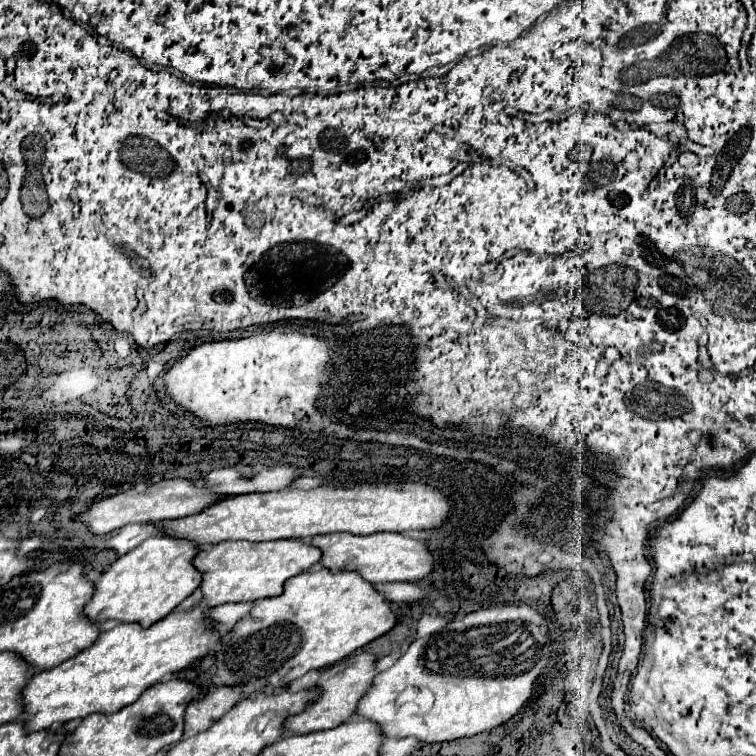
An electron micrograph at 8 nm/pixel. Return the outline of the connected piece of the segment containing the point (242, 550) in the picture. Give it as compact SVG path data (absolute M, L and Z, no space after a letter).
M232 540L206 546L194 558L194 566L204 574L202 594L210 608L226 602L252 602L266 596L278 596L284 590L284 582L300 572L310 570L322 560L322 550L306 544L306 540L272 540L272 542L246 542Z

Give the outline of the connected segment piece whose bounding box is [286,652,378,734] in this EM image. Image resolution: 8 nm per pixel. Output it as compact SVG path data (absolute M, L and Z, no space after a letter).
M360 652L348 660L342 660L330 668L326 668L318 680L318 686L322 690L318 702L310 706L310 710L304 710L302 714L296 714L294 718L288 718L286 728L298 734L308 734L316 730L336 728L356 716L356 706L360 698L372 688L372 682L376 678L376 656L370 652Z

